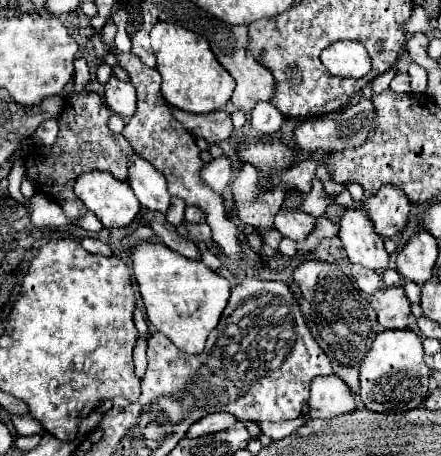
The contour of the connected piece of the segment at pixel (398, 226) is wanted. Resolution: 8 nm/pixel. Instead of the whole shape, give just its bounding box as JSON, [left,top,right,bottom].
[334,186,412,238]

